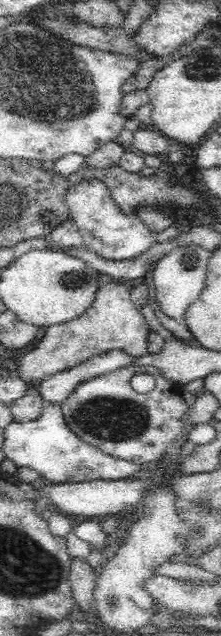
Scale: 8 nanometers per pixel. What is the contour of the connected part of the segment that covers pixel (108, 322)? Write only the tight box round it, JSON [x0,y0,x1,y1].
[17,281,148,380]

